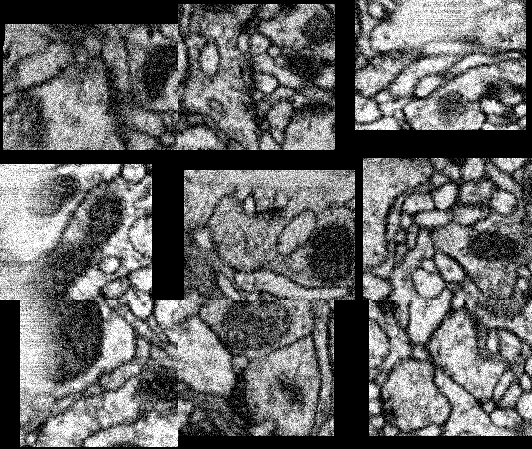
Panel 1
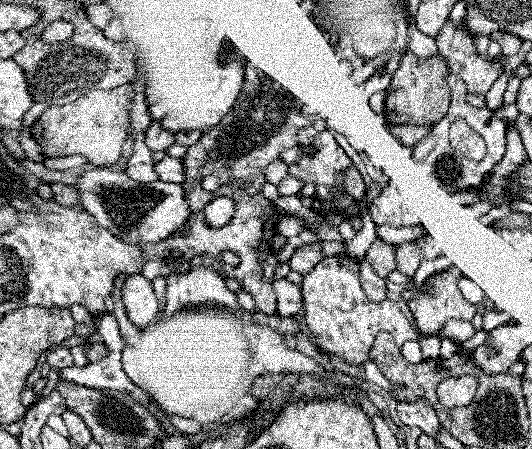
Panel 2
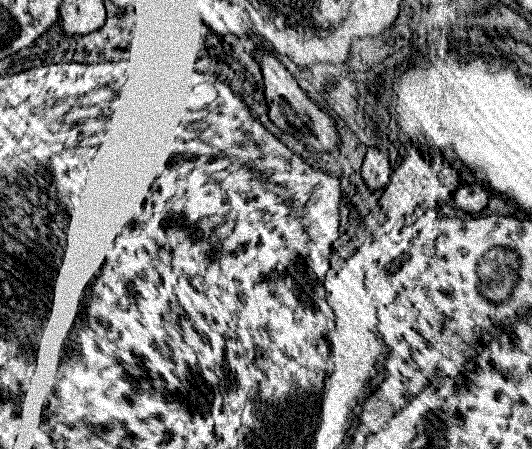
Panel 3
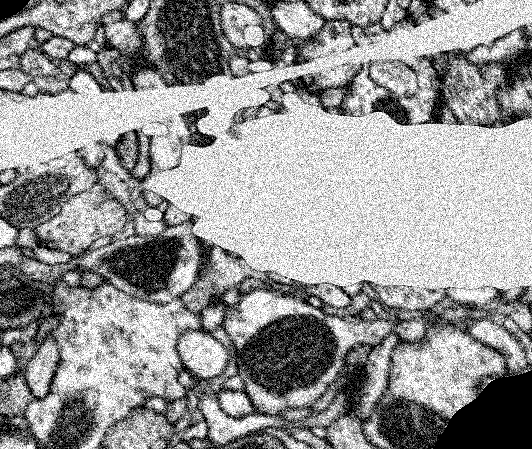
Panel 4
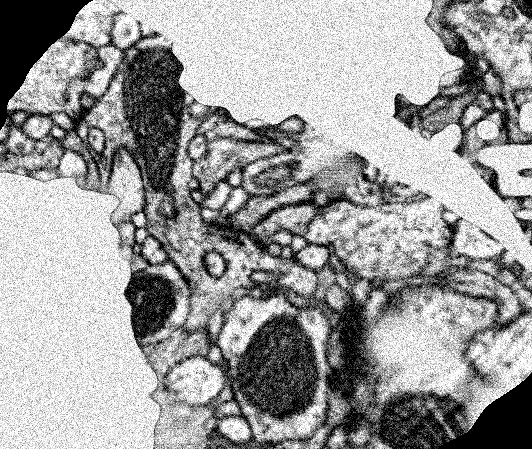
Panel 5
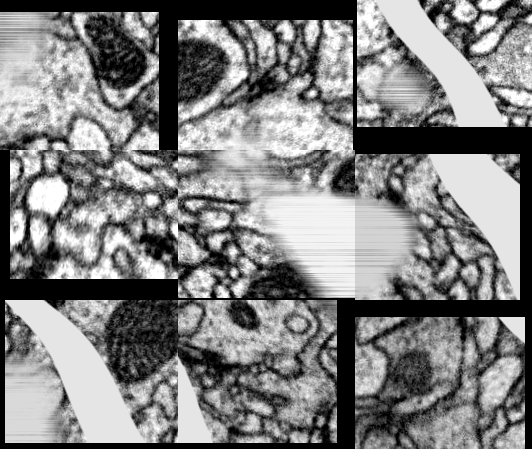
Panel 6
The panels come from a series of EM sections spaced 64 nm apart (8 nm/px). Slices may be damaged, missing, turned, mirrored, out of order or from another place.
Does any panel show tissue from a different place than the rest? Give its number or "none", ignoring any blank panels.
3

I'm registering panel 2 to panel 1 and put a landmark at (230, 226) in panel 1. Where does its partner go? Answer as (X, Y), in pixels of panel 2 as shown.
(391, 360)

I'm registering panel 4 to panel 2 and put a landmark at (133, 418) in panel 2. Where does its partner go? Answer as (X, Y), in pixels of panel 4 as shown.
(264, 444)

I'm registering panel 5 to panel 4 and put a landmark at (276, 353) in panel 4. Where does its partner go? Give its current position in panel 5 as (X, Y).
(267, 369)

